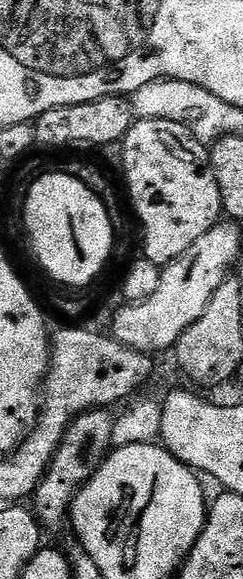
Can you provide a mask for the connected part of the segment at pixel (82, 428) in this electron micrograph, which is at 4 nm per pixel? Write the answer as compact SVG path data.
M99 408L84 411L70 423L49 468L46 469L46 475L32 495L32 509L43 527L67 525L70 506L78 495L78 489L101 468L102 461L113 447L112 430L115 419L109 409Z

